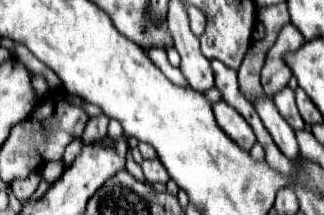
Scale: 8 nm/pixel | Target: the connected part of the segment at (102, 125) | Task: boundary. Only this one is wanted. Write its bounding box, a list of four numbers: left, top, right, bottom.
[82,113,110,144]

